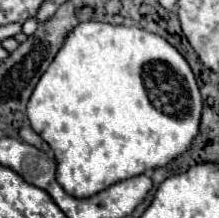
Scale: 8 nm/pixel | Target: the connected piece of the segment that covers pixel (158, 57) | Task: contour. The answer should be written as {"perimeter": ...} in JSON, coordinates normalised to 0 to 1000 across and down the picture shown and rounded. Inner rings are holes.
{"perimeter":[[[384,96],[301,170],[301,206],[174,372],[119,528],[146,592],[183,601],[183,628],[247,693],[256,821],[283,867],[329,904],[393,913],[539,830],[749,766],[831,711],[904,610],[913,509],[922,454],[886,335],[758,179],[630,124]]]}

